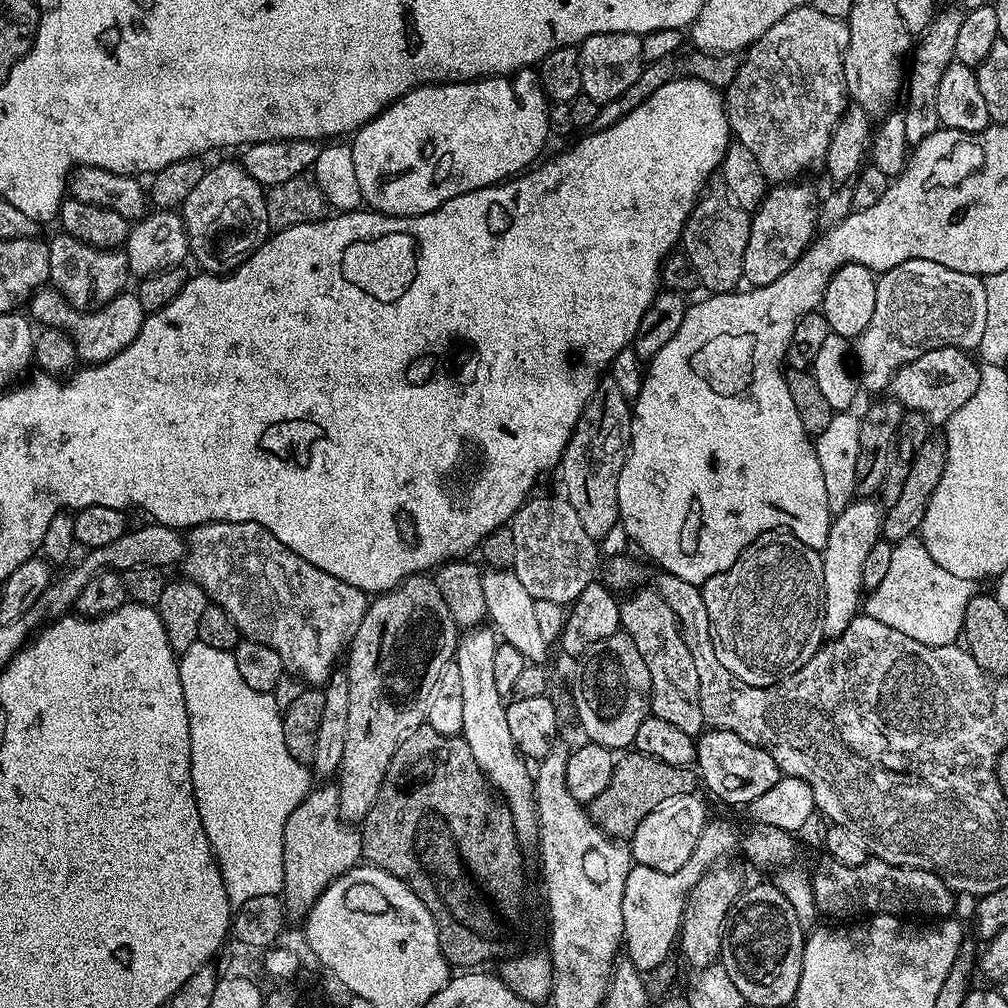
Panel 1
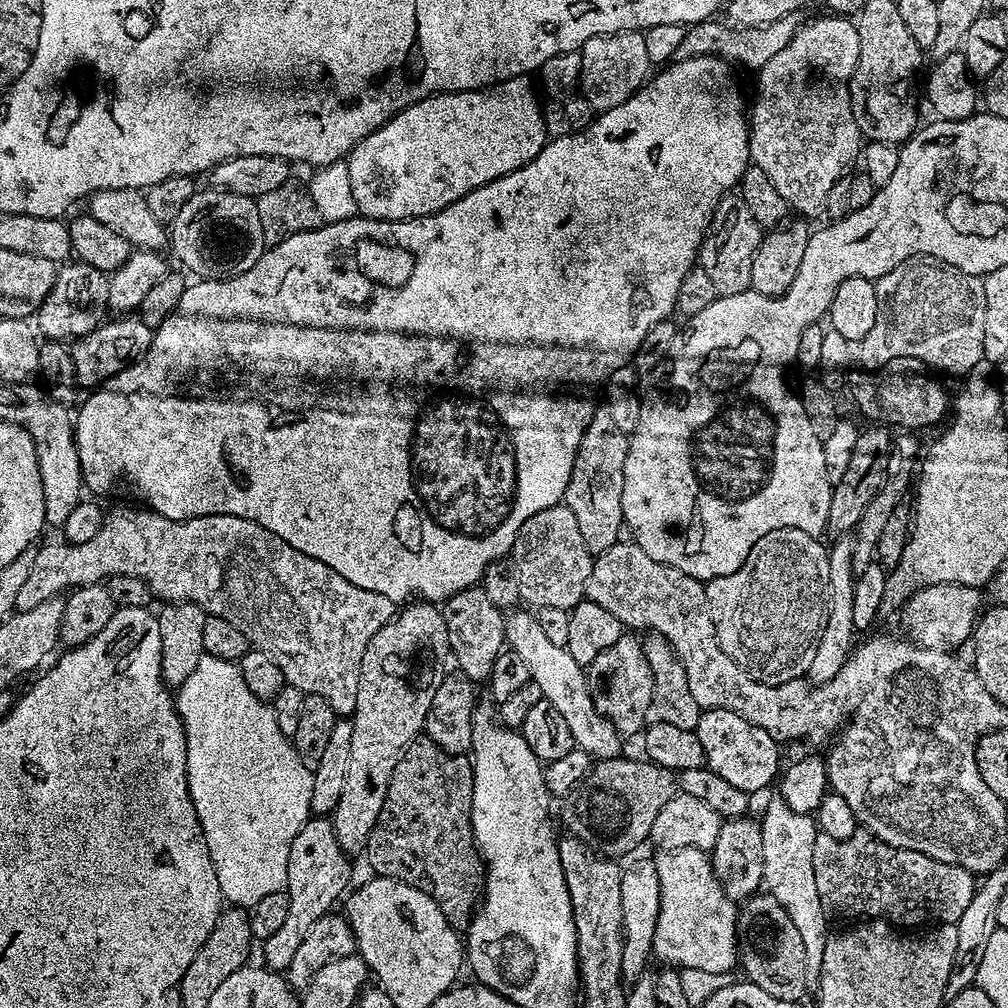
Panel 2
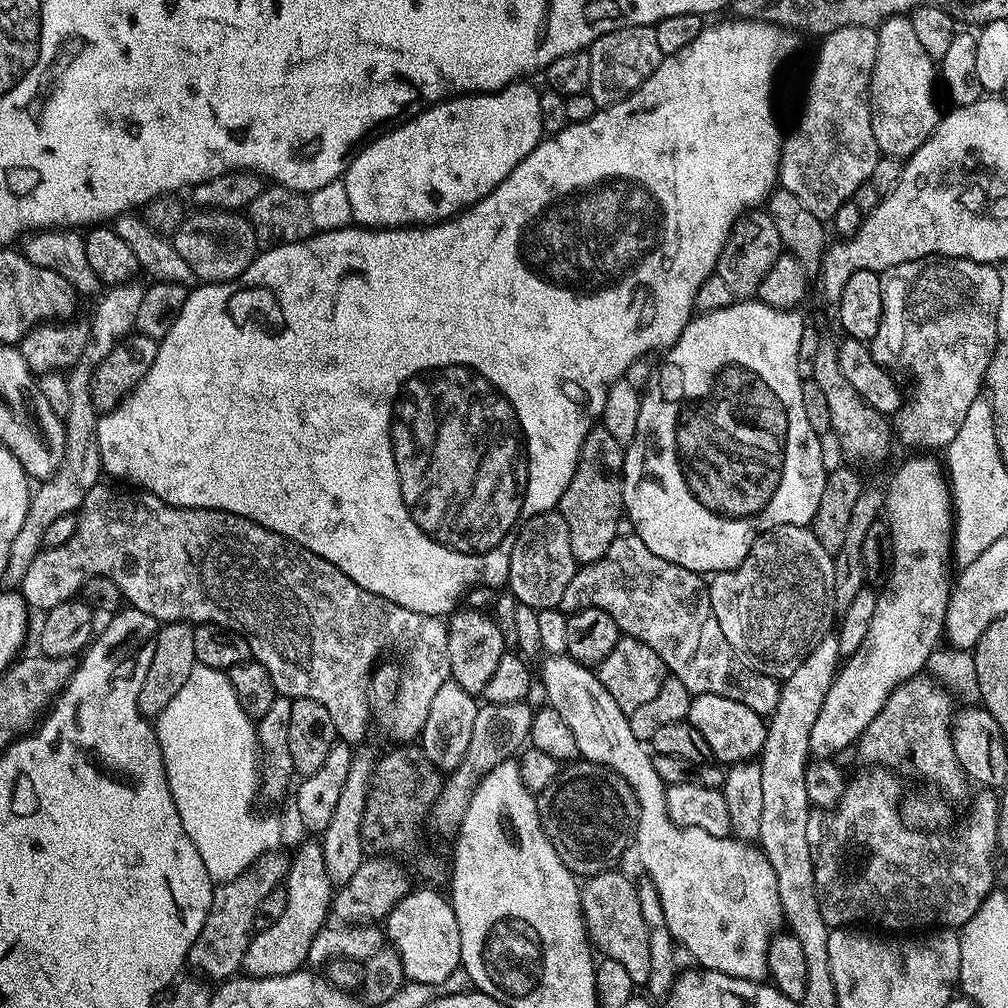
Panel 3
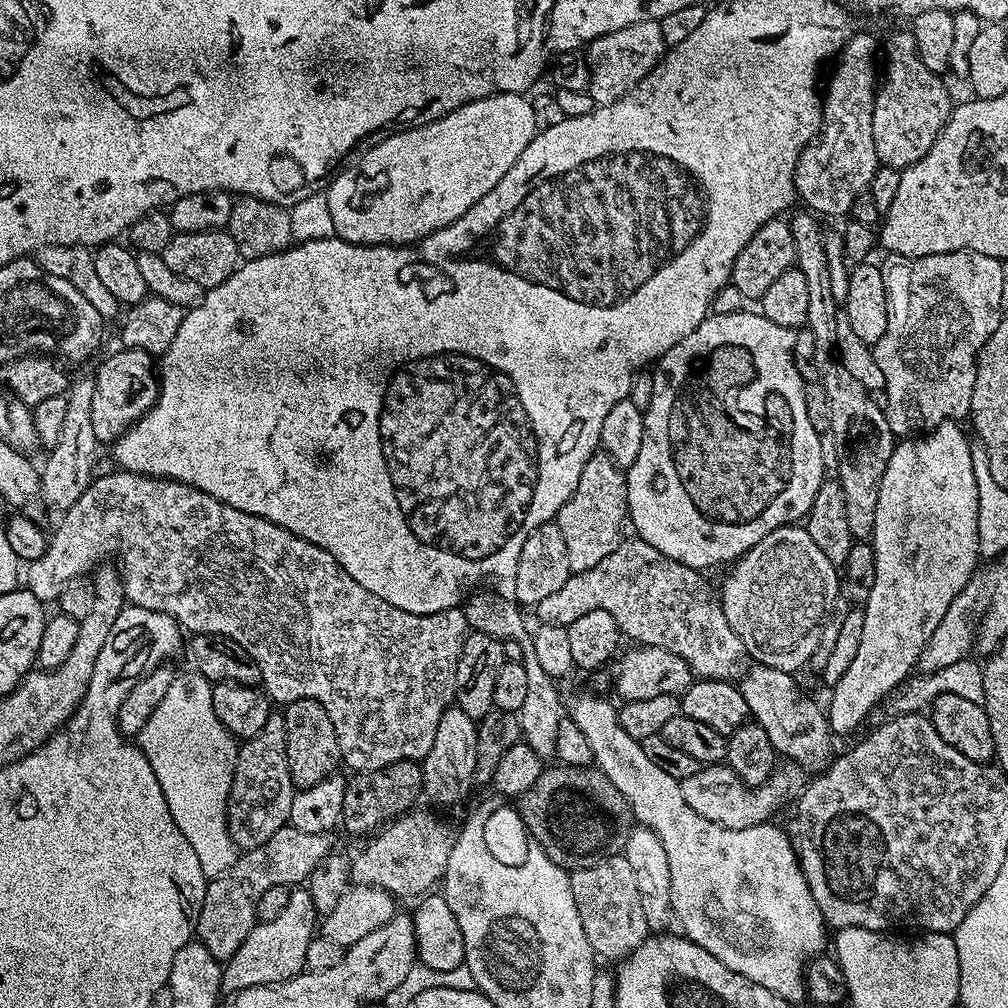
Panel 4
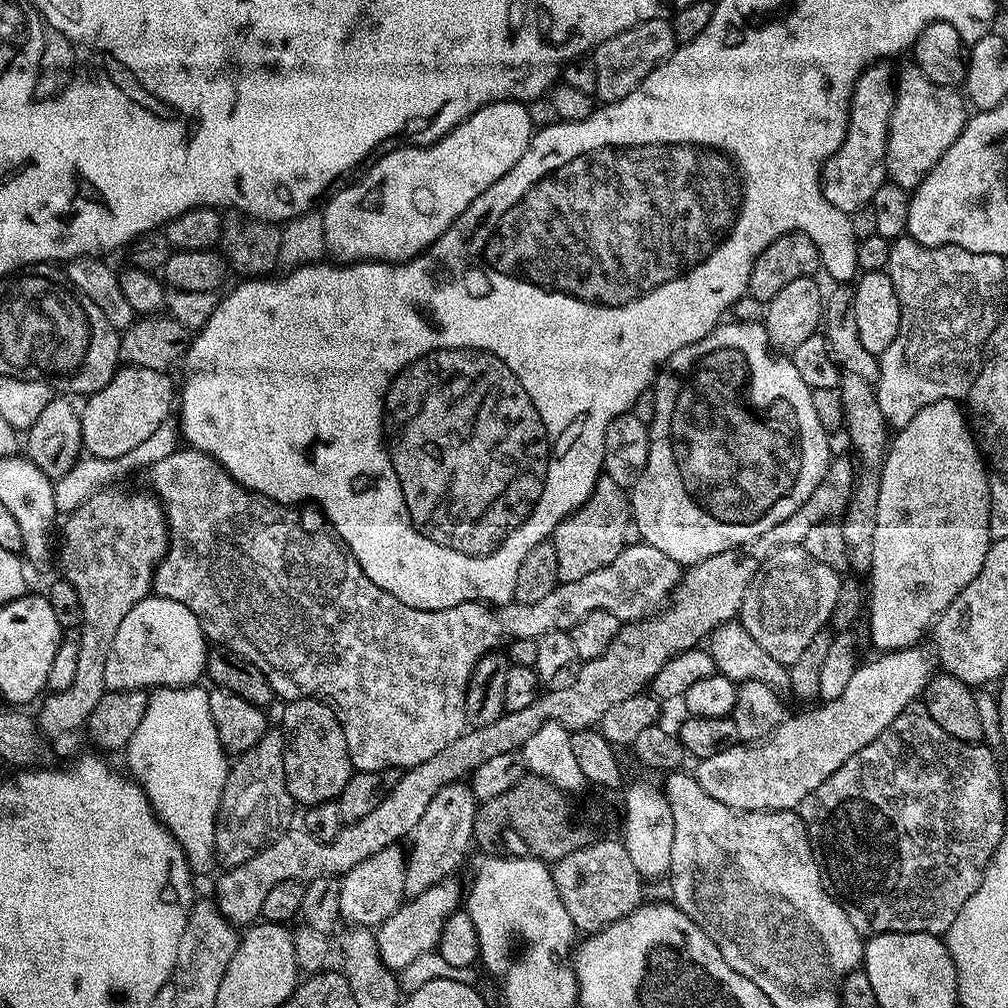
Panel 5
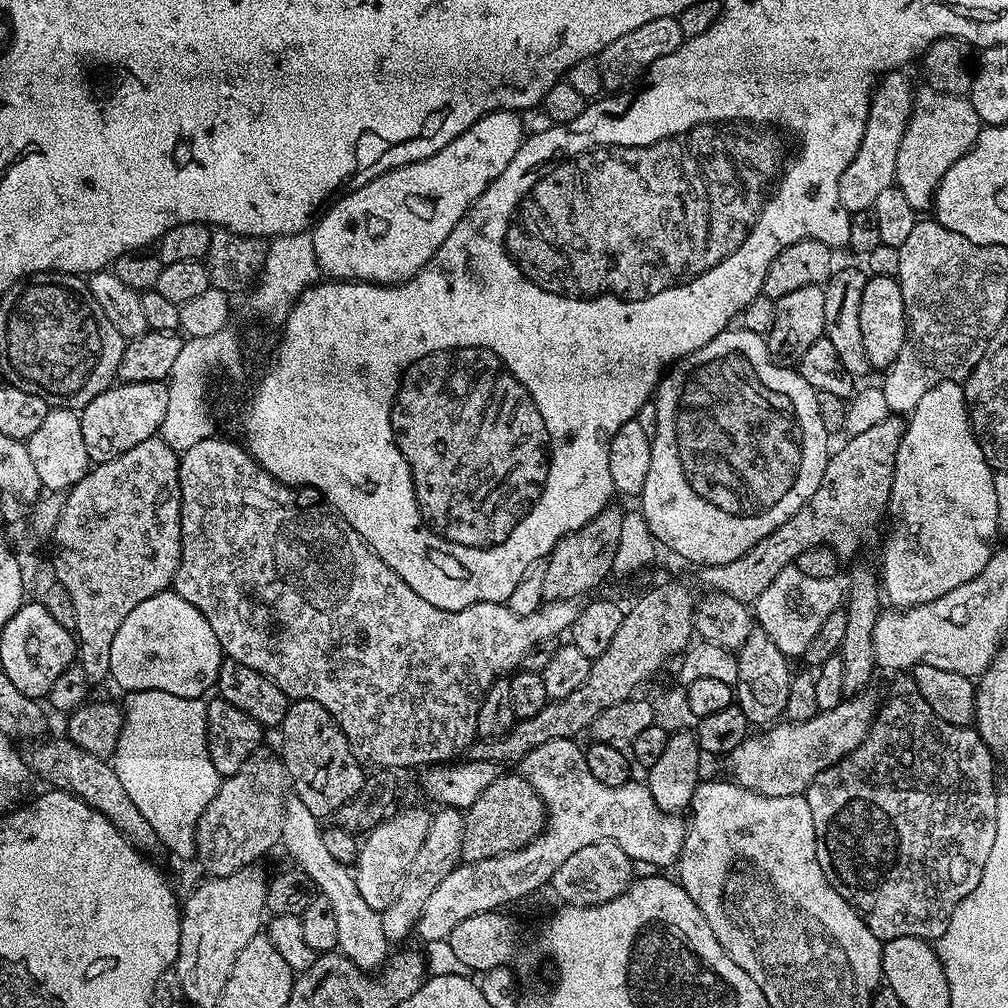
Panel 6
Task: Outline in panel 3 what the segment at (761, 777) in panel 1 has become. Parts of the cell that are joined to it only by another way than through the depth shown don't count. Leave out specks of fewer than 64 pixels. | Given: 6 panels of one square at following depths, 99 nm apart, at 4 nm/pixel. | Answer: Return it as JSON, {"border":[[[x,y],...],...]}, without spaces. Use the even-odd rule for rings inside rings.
{"border":[[[722,694],[693,696],[687,723],[692,724],[702,738],[706,738],[713,757],[724,766],[755,761],[768,737],[765,717],[750,710],[750,706],[742,706],[742,702],[734,702],[734,698],[722,698]]]}

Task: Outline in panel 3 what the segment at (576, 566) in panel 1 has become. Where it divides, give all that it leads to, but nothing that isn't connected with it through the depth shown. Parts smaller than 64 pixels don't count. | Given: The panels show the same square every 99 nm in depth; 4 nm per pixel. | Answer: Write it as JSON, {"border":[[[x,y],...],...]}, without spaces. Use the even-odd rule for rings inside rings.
{"border":[[[557,511],[537,513],[520,528],[516,534],[516,541],[510,554],[508,567],[507,591],[516,598],[520,606],[539,610],[542,608],[555,608],[560,603],[562,594],[566,594],[566,586],[570,586],[570,578],[574,578],[578,565],[574,558],[574,550],[570,550],[569,527],[565,519]]]}

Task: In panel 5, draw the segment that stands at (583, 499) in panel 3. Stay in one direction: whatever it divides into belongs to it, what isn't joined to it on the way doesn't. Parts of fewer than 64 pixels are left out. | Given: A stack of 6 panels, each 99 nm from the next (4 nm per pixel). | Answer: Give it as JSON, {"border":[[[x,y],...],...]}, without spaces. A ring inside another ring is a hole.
{"border":[[[601,475],[596,481],[590,498],[586,498],[584,505],[574,510],[559,526],[553,530],[550,543],[558,550],[558,578],[560,583],[578,582],[578,578],[586,578],[586,574],[594,574],[594,570],[602,570],[602,566],[610,566],[618,554],[627,545],[626,526],[632,522],[632,506],[629,493],[614,478]]]}

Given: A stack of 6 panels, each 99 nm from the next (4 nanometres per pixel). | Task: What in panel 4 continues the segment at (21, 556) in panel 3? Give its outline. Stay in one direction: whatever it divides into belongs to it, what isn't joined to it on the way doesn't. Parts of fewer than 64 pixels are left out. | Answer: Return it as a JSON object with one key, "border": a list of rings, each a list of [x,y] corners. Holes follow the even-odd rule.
{"border":[[[88,366],[81,372],[71,373],[66,395],[66,419],[62,422],[62,434],[58,442],[47,453],[48,461],[40,472],[40,494],[45,505],[59,510],[67,510],[71,504],[78,502],[78,498],[94,479],[92,467],[96,464],[96,447],[98,441],[94,434],[94,426],[90,426],[90,402],[94,398],[96,389],[96,373]]]}

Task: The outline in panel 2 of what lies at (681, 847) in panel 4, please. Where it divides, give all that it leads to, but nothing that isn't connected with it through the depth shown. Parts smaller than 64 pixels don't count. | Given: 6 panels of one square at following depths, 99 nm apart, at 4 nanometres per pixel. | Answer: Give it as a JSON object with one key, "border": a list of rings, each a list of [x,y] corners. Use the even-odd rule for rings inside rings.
{"border":[[[512,610],[504,617],[504,639],[507,647],[522,658],[528,671],[529,681],[536,684],[543,696],[562,714],[566,726],[570,726],[573,745],[579,751],[588,753],[596,760],[609,760],[621,755],[622,737],[616,732],[609,720],[599,716],[592,706],[592,699],[588,694],[588,678],[585,669],[574,658],[570,658],[568,649],[564,646],[554,646],[550,638],[538,626],[535,615],[531,611],[520,612]],[[674,848],[661,851],[659,855],[660,857],[655,857],[654,863],[656,865],[658,882],[660,883],[660,909],[658,910],[656,929],[654,930],[654,938],[652,939],[651,955],[653,957],[657,956],[660,960],[665,960],[663,962],[665,965],[677,970],[681,968],[703,968],[706,965],[711,972],[731,973],[733,971],[732,967],[736,968],[738,964],[736,936],[738,904],[737,901],[731,900],[730,897],[725,894],[723,886],[718,882],[718,878],[712,869],[709,853],[702,848]]]}

